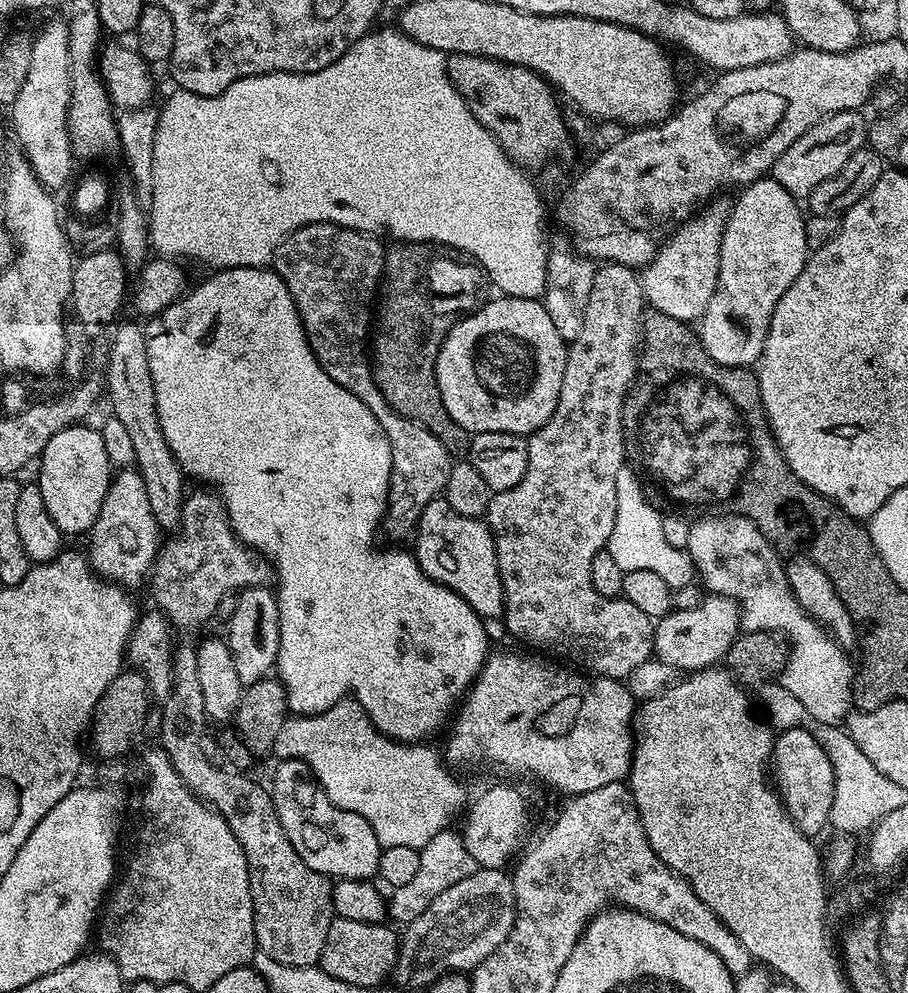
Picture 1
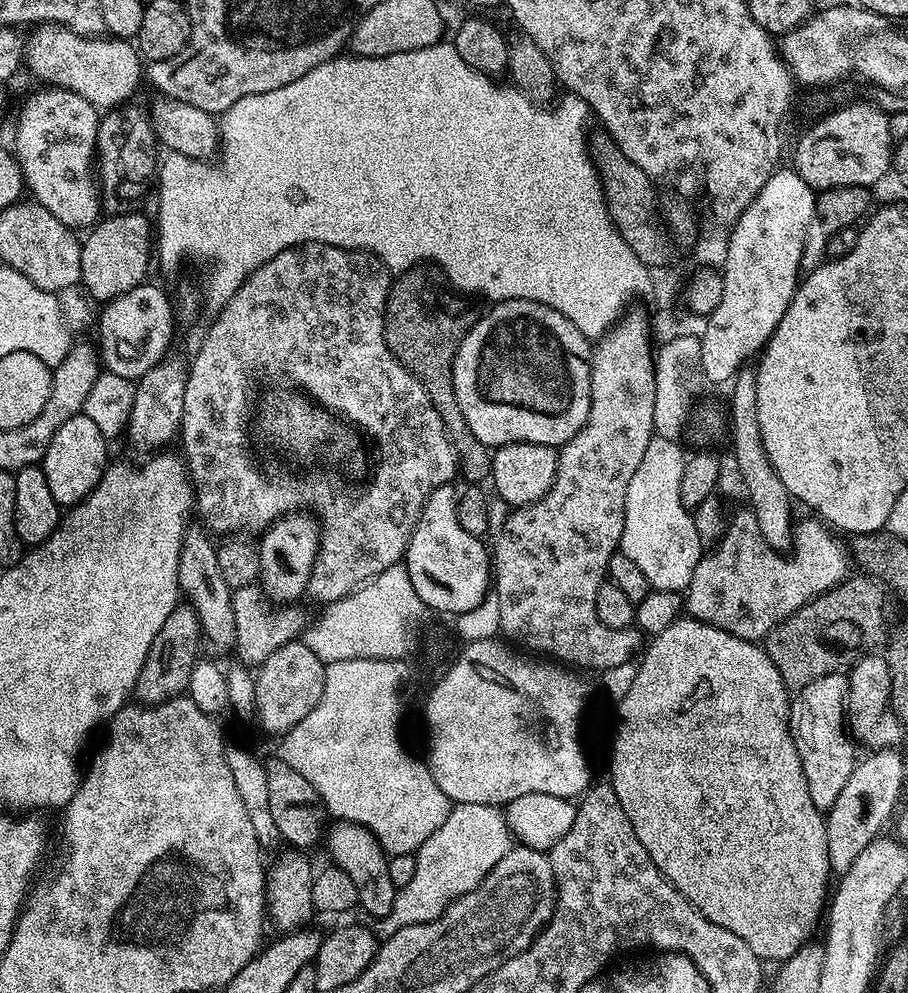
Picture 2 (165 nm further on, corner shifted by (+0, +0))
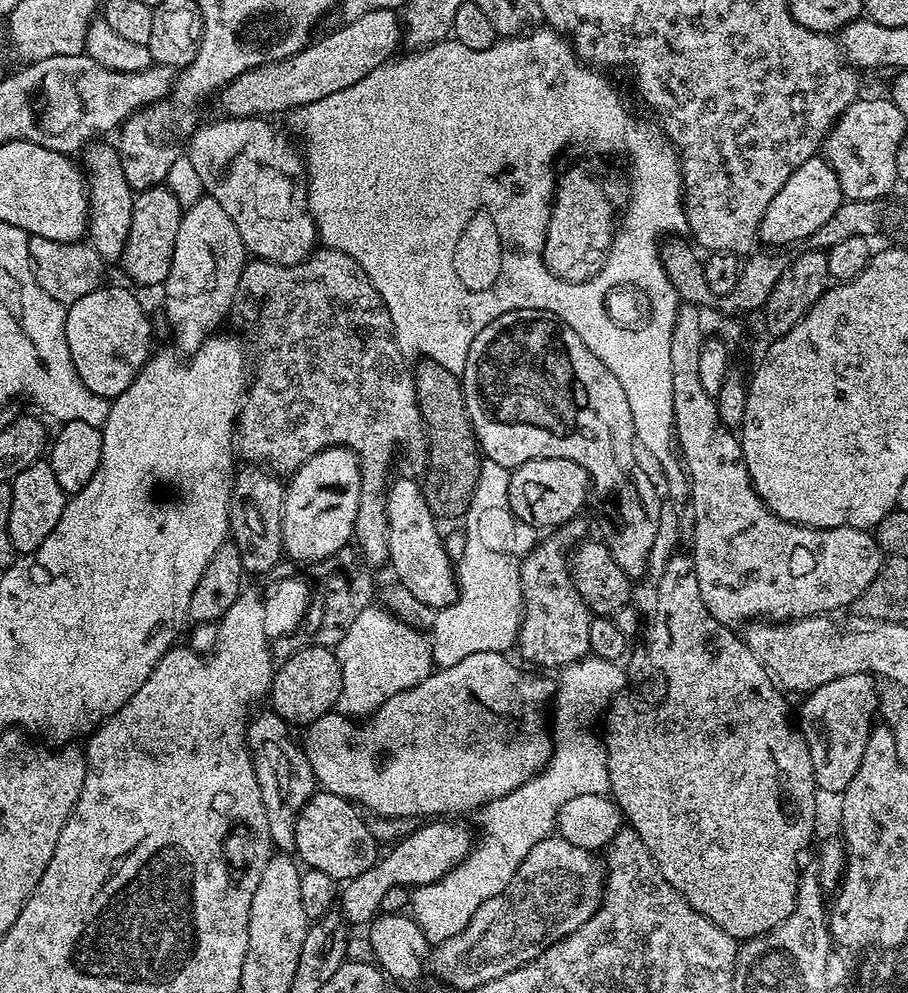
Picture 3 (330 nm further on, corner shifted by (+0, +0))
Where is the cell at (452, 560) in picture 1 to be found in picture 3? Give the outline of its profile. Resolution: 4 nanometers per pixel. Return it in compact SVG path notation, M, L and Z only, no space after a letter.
M393 479L388 485L388 560L396 571L395 579L410 590L418 601L434 609L450 606L456 600L458 572L446 554L444 538L433 516L423 487L412 480Z

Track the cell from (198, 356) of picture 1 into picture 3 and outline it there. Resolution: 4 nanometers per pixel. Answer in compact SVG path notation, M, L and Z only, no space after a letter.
M108 287L96 288L86 298L67 305L66 346L70 346L78 378L86 382L88 389L99 396L115 398L134 382L153 351L152 324L131 287Z

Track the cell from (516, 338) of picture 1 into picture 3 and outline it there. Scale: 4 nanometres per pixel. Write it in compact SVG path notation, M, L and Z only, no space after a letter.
M510 310L506 314L494 318L494 322L490 322L490 326L486 326L486 330L482 330L482 334L478 334L478 338L474 338L474 342L470 346L470 354L466 358L462 383L464 397L466 398L466 410L476 435L476 441L480 444L481 453L498 466L506 466L509 470L522 466L522 462L530 462L538 458L566 458L570 462L578 462L578 466L586 469L591 483L594 485L595 499L596 496L600 499L601 534L599 533L599 535L602 537L603 543L608 545L610 554L614 554L614 560L622 566L622 570L627 576L637 578L636 576L646 572L651 547L654 546L654 540L659 532L660 515L662 513L660 496L656 493L655 482L648 477L647 470L640 465L640 460L636 457L638 441L634 430L634 417L630 415L630 401L626 398L626 390L622 390L618 378L614 378L614 374L610 374L608 367L598 358L594 358L594 354L588 349L586 342L582 342L582 338L578 338L578 334L574 334L574 330L570 330L568 324L561 324L549 312Z

